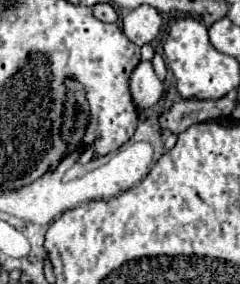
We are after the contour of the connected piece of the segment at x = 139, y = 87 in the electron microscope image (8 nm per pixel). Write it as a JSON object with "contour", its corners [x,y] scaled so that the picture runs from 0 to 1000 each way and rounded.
{"contour":[[[583,215],[542,271],[542,327],[575,384],[617,384],[650,370],[683,327],[675,285],[650,271],[625,215]]]}

